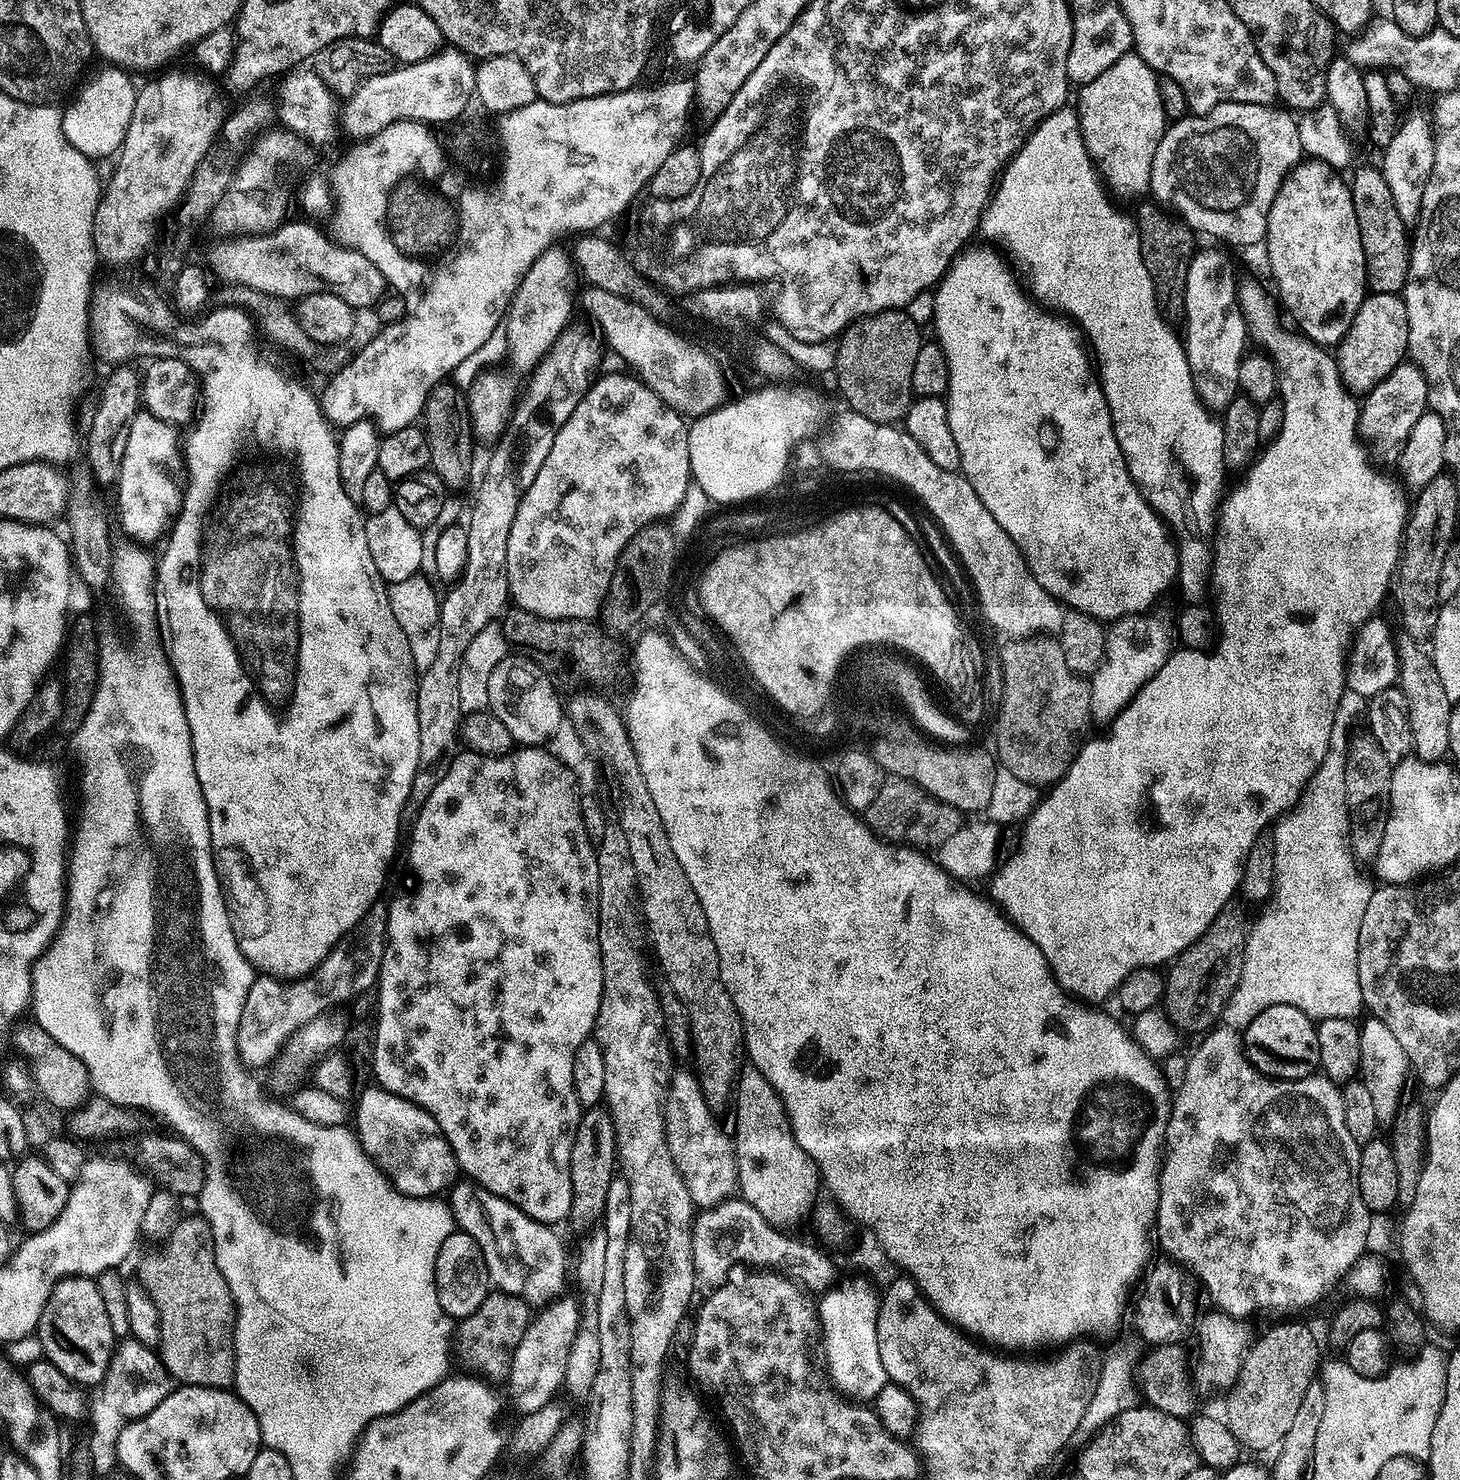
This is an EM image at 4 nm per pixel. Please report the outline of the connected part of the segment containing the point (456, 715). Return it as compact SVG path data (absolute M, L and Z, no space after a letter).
M577 322L569 323L565 328L564 333L560 335L554 342L554 346L549 350L546 355L540 360L539 364L532 369L530 375L527 377L528 389L523 392L522 395L515 401L515 407L512 409L511 421L510 421L510 434L512 432L512 444L504 444L497 450L496 456L492 456L488 460L488 469L484 472L484 481L480 484L480 489L476 492L476 502L472 506L472 513L469 514L468 520L466 520L466 527L468 529L467 539L467 557L466 564L464 566L463 575L460 576L455 583L451 585L447 590L448 593L443 593L440 602L440 641L438 642L438 655L434 658L434 662L430 662L430 666L424 672L419 673L418 683L416 686L416 697L418 698L418 772L414 778L414 786L410 786L410 801L413 805L419 806L426 802L426 798L430 798L430 793L434 790L434 786L438 786L440 777L446 770L450 770L450 766L454 762L456 753L461 747L462 741L460 739L460 721L462 719L462 713L459 706L459 690L458 690L458 670L460 666L460 660L463 658L464 651L470 646L475 636L479 634L484 627L488 624L499 621L502 613L509 607L510 597L508 594L508 575L506 574L506 538L510 538L510 526L514 526L514 514L518 510L520 505L520 495L524 493L530 486L530 482L534 482L534 477L537 476L538 470L542 470L542 462L546 462L546 454L550 454L550 446L554 446L554 438L558 434L558 430L562 430L562 426L566 426L566 422L570 418L570 414L574 414L574 406L578 406L578 402L582 402L582 398L590 390L593 380L597 379L598 371L596 367L600 364L600 346L602 348L602 340L595 332L587 332L582 325L576 324Z

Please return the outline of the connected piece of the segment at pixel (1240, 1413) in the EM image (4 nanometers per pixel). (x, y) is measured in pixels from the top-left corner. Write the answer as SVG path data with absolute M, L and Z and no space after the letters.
M1276 1324L1260 1341L1257 1339L1244 1355L1236 1373L1235 1384L1226 1392L1228 1401L1224 1404L1222 1419L1237 1442L1245 1449L1253 1448L1256 1452L1279 1446L1286 1434L1290 1434L1290 1428L1298 1418L1298 1410L1304 1408L1302 1398L1306 1398L1306 1390L1310 1390L1310 1386L1317 1379L1321 1363L1320 1348L1316 1345L1311 1330L1304 1324Z

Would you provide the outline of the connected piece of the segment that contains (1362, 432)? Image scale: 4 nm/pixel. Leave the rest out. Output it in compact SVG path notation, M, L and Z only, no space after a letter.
M1411 362L1399 364L1385 380L1367 393L1360 409L1358 436L1365 445L1373 444L1376 448L1399 449L1407 440L1410 430L1414 430L1414 422L1422 418L1428 408L1428 383L1419 368Z

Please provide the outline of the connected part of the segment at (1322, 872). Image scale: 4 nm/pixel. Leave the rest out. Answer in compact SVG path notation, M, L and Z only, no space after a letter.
M1333 739L1319 766L1300 791L1295 804L1275 821L1271 829L1274 840L1274 868L1271 895L1259 909L1250 926L1256 930L1256 940L1244 938L1244 960L1240 976L1224 1006L1223 1023L1227 1027L1243 1030L1270 1006L1285 1004L1302 1010L1313 1021L1326 1018L1359 1017L1364 1008L1362 986L1358 974L1358 934L1362 926L1362 914L1366 914L1366 902L1370 902L1373 885L1364 881L1356 869L1358 860L1349 844L1349 811L1346 792L1346 768L1348 749L1345 741Z

